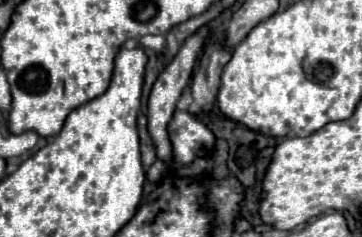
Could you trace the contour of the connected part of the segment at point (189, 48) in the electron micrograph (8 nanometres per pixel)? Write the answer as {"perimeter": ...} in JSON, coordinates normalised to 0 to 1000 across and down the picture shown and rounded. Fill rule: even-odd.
{"perimeter":[[[558,114],[547,139],[536,139],[530,156],[514,165],[514,181],[497,198],[497,215],[486,224],[486,241],[470,257],[470,274],[442,308],[442,325],[431,333],[425,367],[420,367],[420,392],[414,392],[414,426],[409,426],[409,553],[414,553],[414,578],[431,612],[431,646],[436,646],[436,671],[448,671],[459,696],[475,688],[475,612],[470,612],[470,586],[464,586],[464,511],[475,502],[475,477],[486,460],[486,435],[508,384],[508,367],[519,359],[525,342],[525,316],[530,316],[530,291],[536,291],[536,266],[541,266],[541,241],[564,190],[564,165],[575,156],[575,122]]]}

